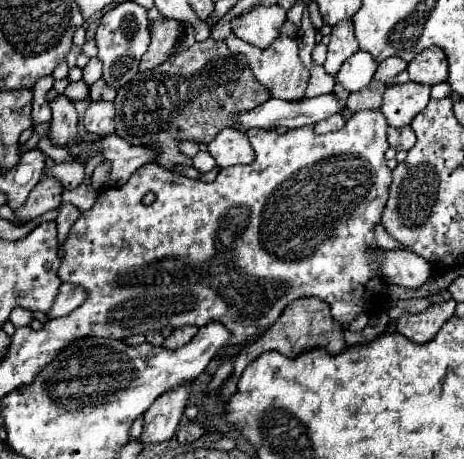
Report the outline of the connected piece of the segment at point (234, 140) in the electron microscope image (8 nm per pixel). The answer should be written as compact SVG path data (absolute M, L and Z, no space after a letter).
M224 128L222 132L218 132L218 136L208 144L208 152L216 158L220 168L250 164L254 160L254 150L246 132L236 128Z

